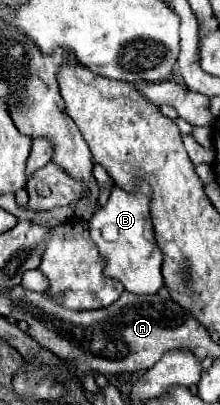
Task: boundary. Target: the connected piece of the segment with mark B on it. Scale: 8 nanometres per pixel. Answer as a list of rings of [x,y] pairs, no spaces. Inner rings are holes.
[[[140,183],[134,191],[112,187],[110,199],[90,219],[90,237],[98,245],[106,259],[106,275],[118,279],[126,291],[136,295],[152,295],[162,285],[162,253],[154,241],[154,229],[150,219],[152,191],[148,183]]]

